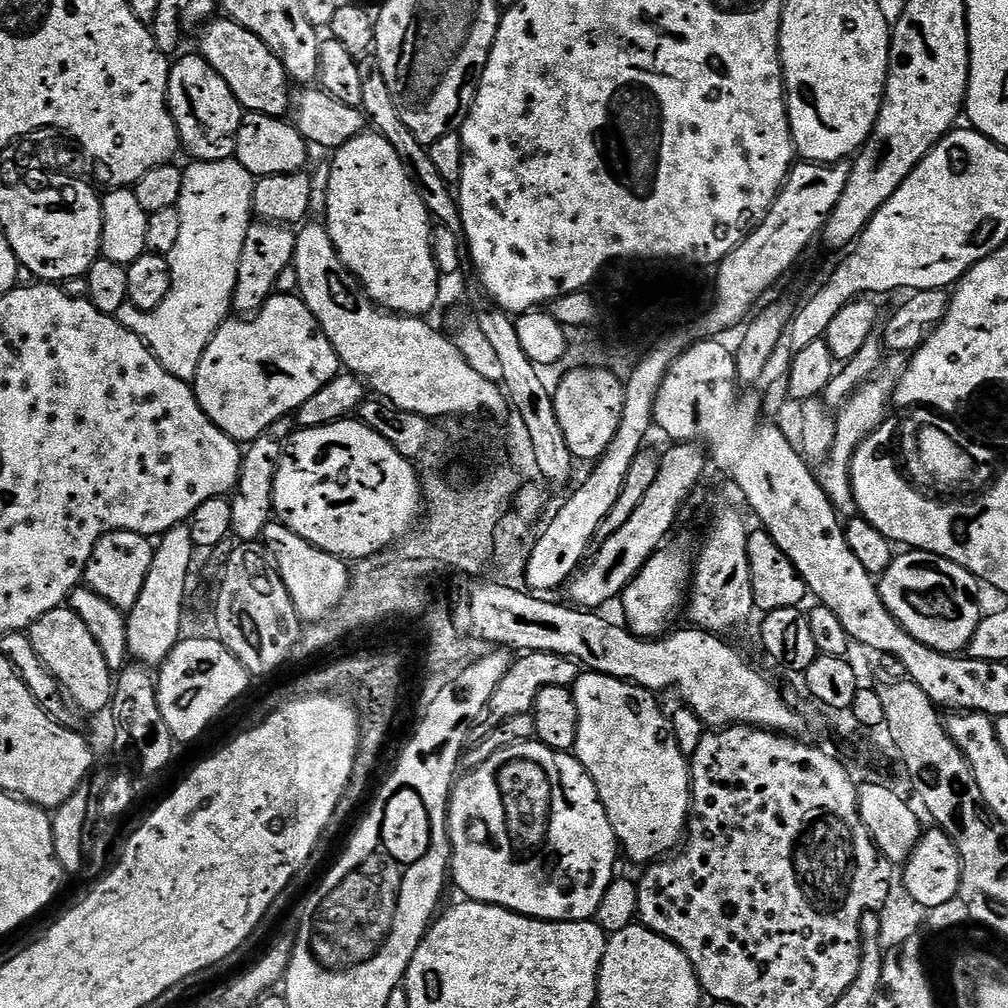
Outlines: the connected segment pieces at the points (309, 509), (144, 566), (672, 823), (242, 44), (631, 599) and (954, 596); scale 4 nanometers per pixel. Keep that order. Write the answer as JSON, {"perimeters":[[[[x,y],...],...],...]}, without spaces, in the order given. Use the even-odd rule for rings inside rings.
{"perimeters":[[[[356,418],[336,420],[333,424],[323,424],[317,428],[300,428],[295,434],[289,436],[288,443],[284,445],[282,458],[278,462],[278,470],[274,478],[272,511],[279,523],[286,525],[294,534],[298,534],[298,538],[306,538],[306,542],[318,546],[318,550],[326,550],[345,562],[367,560],[369,556],[376,556],[385,548],[390,548],[393,544],[403,540],[417,527],[418,521],[421,519],[426,501],[422,495],[421,477],[416,477],[412,464],[413,461],[409,457],[403,456],[394,446],[390,446],[390,442],[386,442],[386,438],[382,438],[382,434],[370,430],[370,426],[361,424]]],[[[107,532],[94,546],[90,562],[86,562],[83,583],[94,594],[106,598],[110,606],[127,614],[138,602],[138,594],[142,594],[150,562],[154,562],[154,544],[149,537],[137,532]]],[[[591,670],[581,671],[571,689],[578,706],[578,738],[574,755],[588,771],[598,790],[623,855],[625,852],[639,866],[647,866],[667,857],[686,836],[688,817],[692,810],[692,773],[689,757],[680,749],[656,701],[659,699],[637,684],[629,684],[627,680]]],[[[231,18],[213,19],[211,22],[203,25],[200,36],[199,55],[203,56],[204,61],[230,86],[234,98],[238,98],[240,107],[245,113],[257,112],[267,116],[283,117],[290,108],[290,92],[288,96],[288,87],[290,81],[288,72],[282,66],[282,62],[248,28],[243,28]]],[[[661,546],[642,566],[641,570],[622,593],[624,620],[628,631],[635,636],[659,638],[673,627],[676,615],[681,615],[686,604],[686,589],[692,583],[693,553],[684,548]],[[672,624],[672,625],[671,625]]],[[[904,550],[901,553],[878,580],[886,610],[918,642],[934,651],[963,653],[982,619],[980,604],[976,601],[976,577],[962,566],[929,552]]]]}

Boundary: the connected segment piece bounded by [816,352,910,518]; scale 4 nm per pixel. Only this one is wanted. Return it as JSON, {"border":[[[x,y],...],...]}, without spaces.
{"border":[[[893,352],[887,355],[878,366],[878,370],[863,384],[856,389],[847,402],[837,409],[834,424],[834,444],[825,458],[817,467],[817,480],[822,486],[824,493],[830,498],[837,513],[844,518],[857,515],[856,499],[853,496],[851,466],[852,458],[858,446],[886,419],[886,408],[890,406],[893,393],[896,392],[897,384],[906,372],[909,355],[905,352]]]}

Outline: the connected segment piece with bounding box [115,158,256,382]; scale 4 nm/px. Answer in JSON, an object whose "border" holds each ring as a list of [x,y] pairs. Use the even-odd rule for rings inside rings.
{"border":[[[234,158],[218,162],[198,160],[189,165],[183,169],[184,225],[178,233],[178,243],[167,256],[172,275],[170,294],[158,310],[143,312],[138,306],[127,303],[117,310],[115,318],[126,330],[142,338],[154,358],[158,358],[160,365],[174,374],[174,378],[192,382],[210,338],[233,311],[236,271],[248,228],[254,223],[252,191],[256,180],[250,170]]]}

